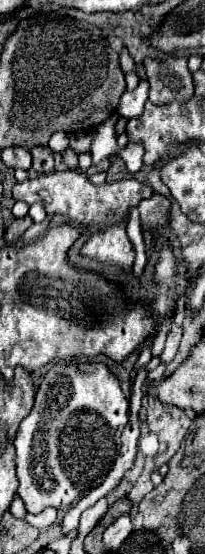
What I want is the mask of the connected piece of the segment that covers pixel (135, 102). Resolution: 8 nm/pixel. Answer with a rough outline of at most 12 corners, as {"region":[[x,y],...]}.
{"region":[[139,81],[135,91],[125,91],[117,107],[121,117],[133,119],[143,113],[149,83]]}

